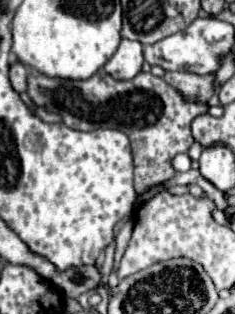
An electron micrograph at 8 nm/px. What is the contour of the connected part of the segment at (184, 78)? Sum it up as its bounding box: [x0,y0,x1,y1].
[164,71,214,101]

